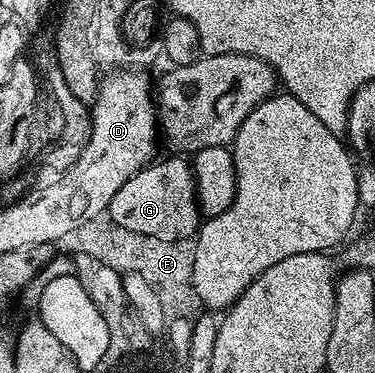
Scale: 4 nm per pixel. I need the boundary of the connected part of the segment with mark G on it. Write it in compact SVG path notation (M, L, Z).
M185 158L173 159L177 160L159 161L160 159L158 159L156 162L150 162L127 182L123 182L123 186L119 186L115 198L111 198L107 209L108 219L135 234L143 234L151 238L163 238L164 240L190 239L199 227L199 189L190 161Z

